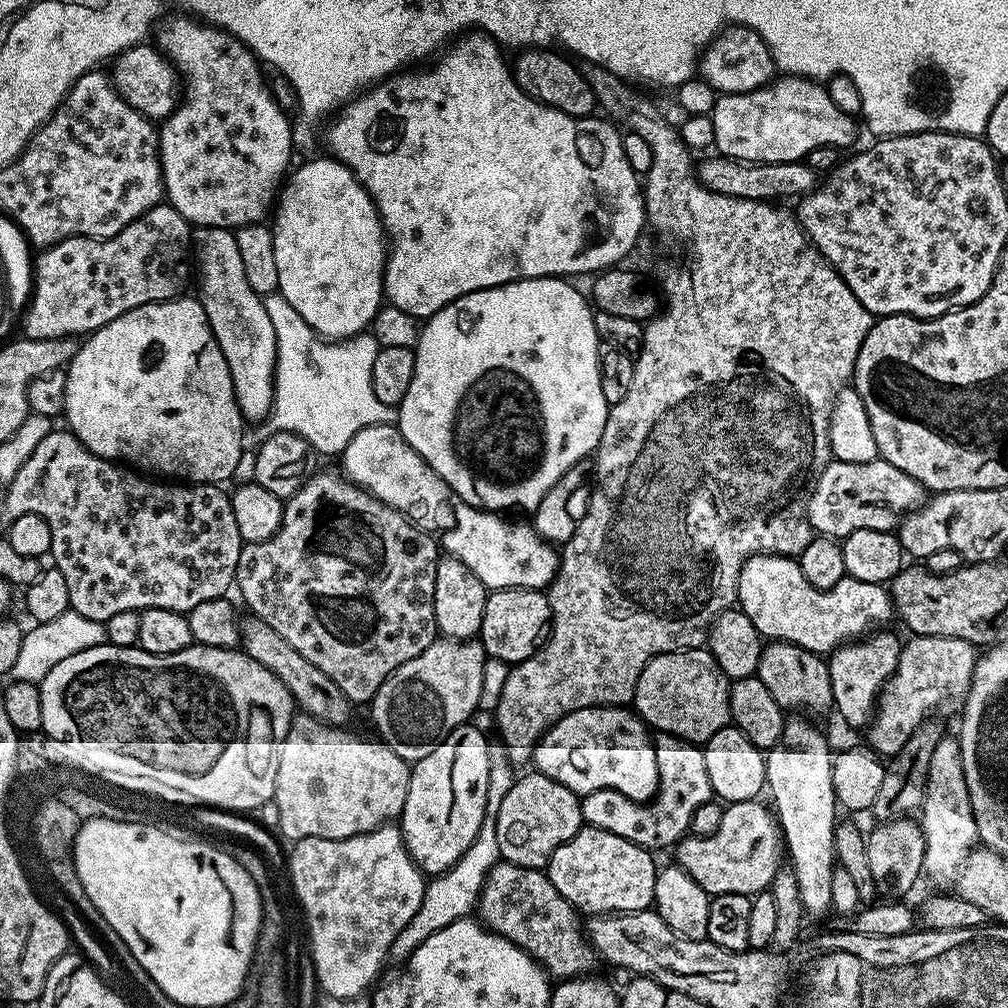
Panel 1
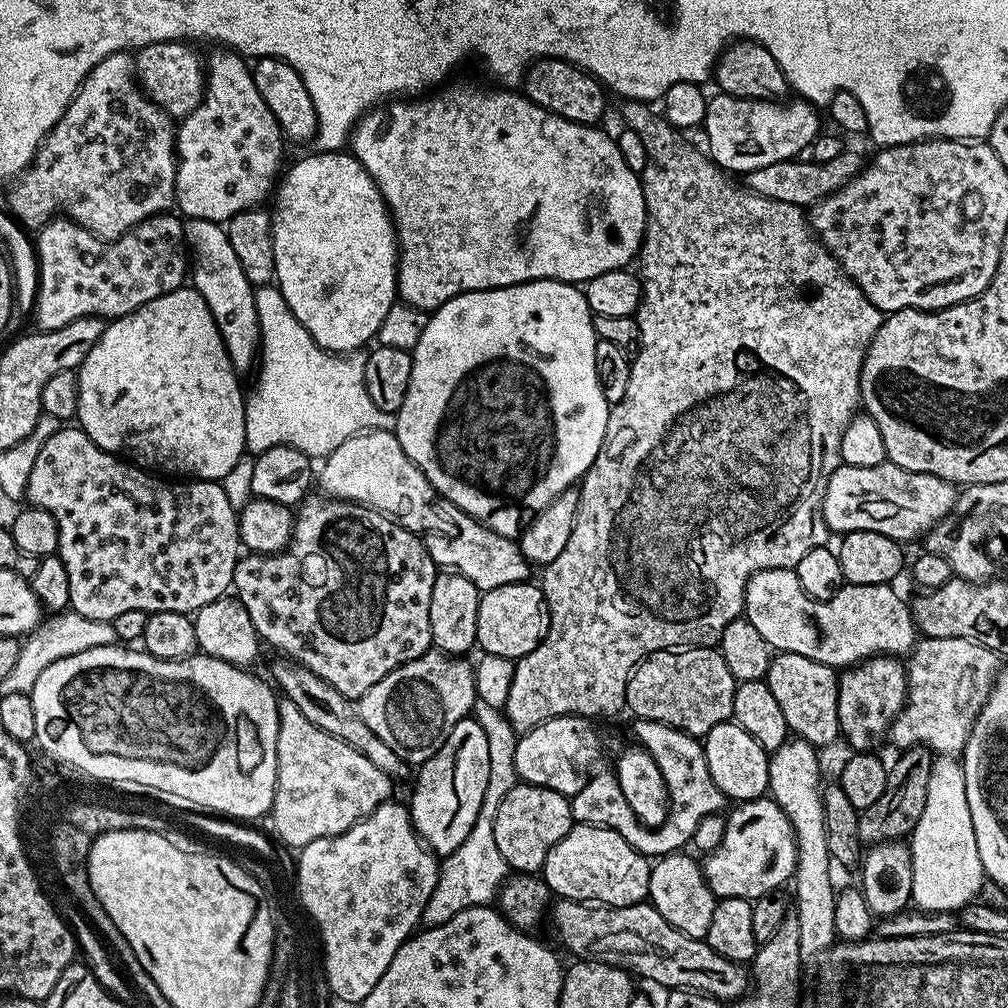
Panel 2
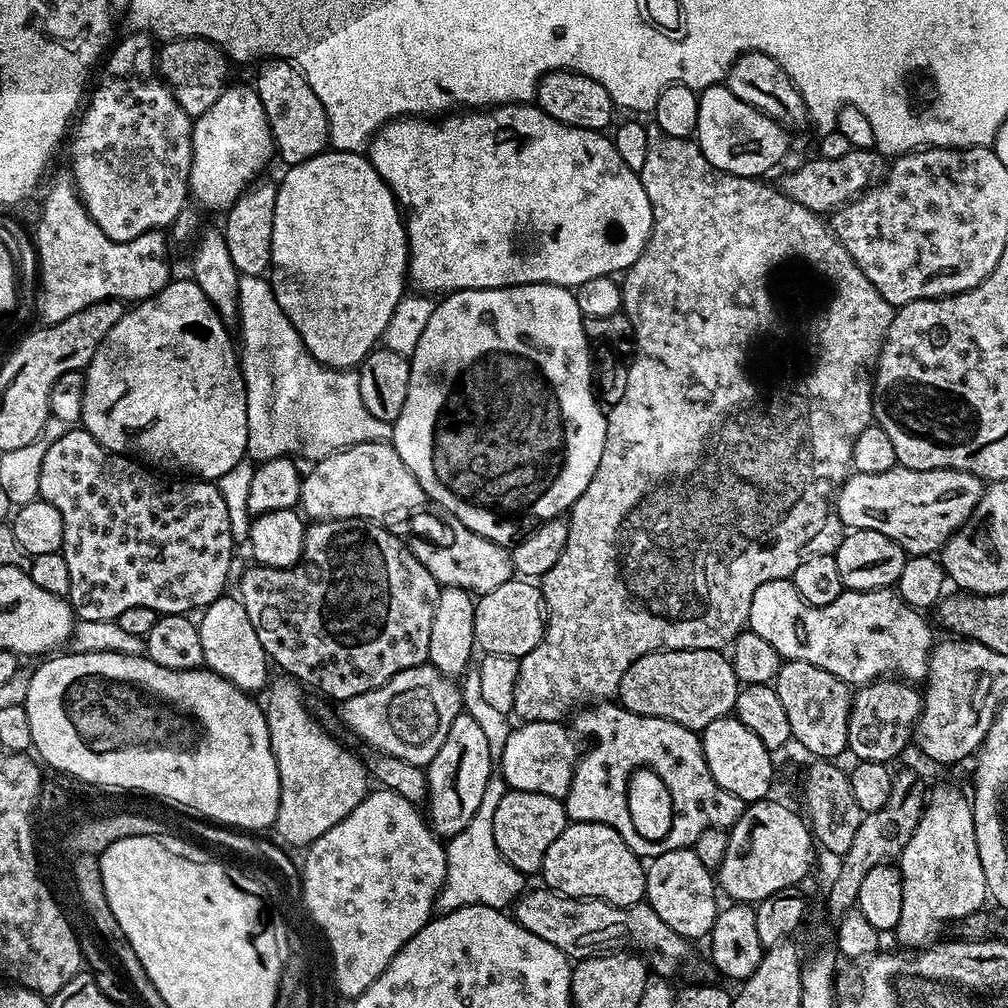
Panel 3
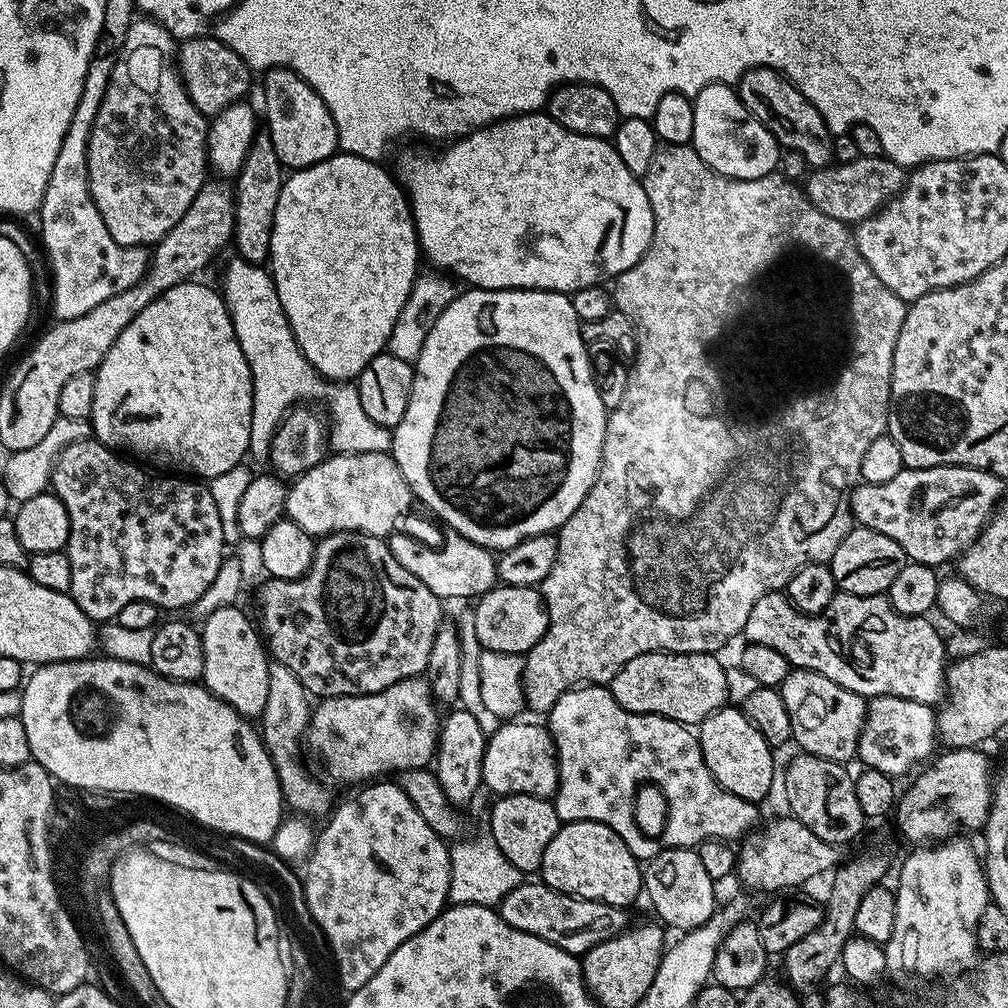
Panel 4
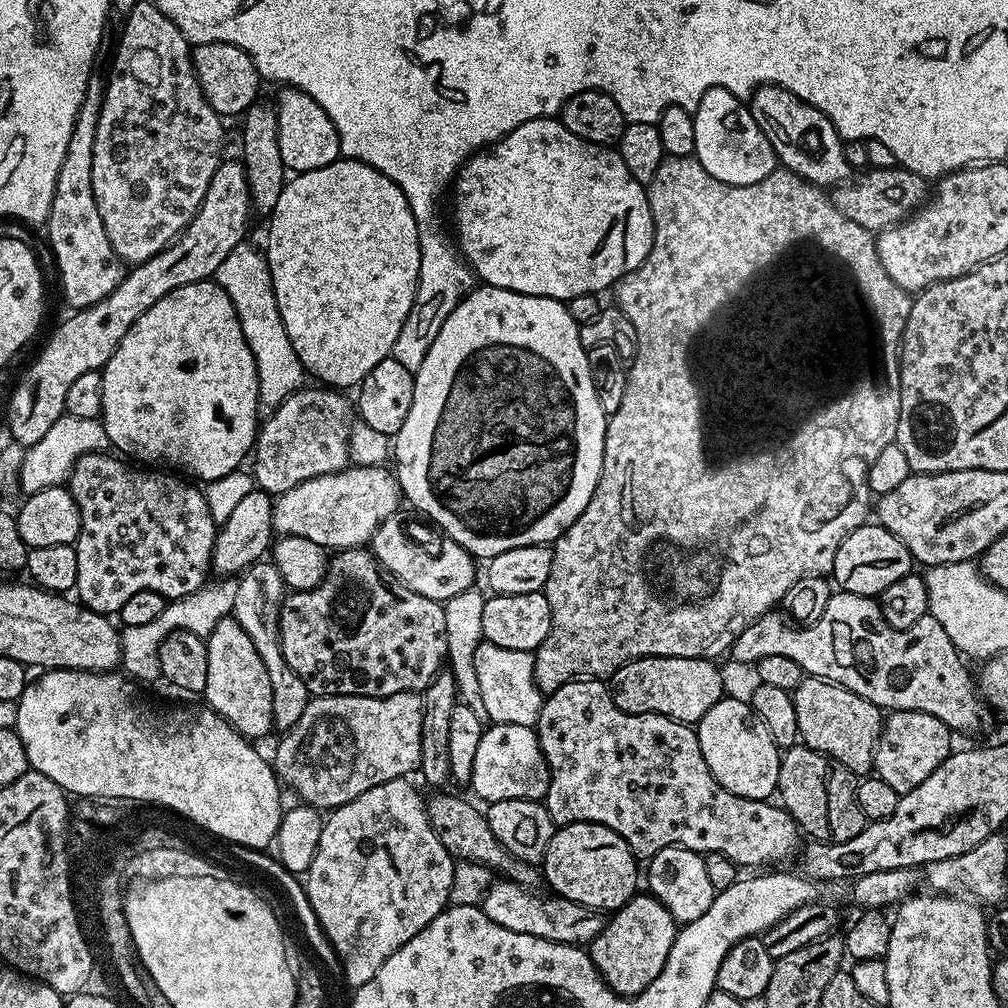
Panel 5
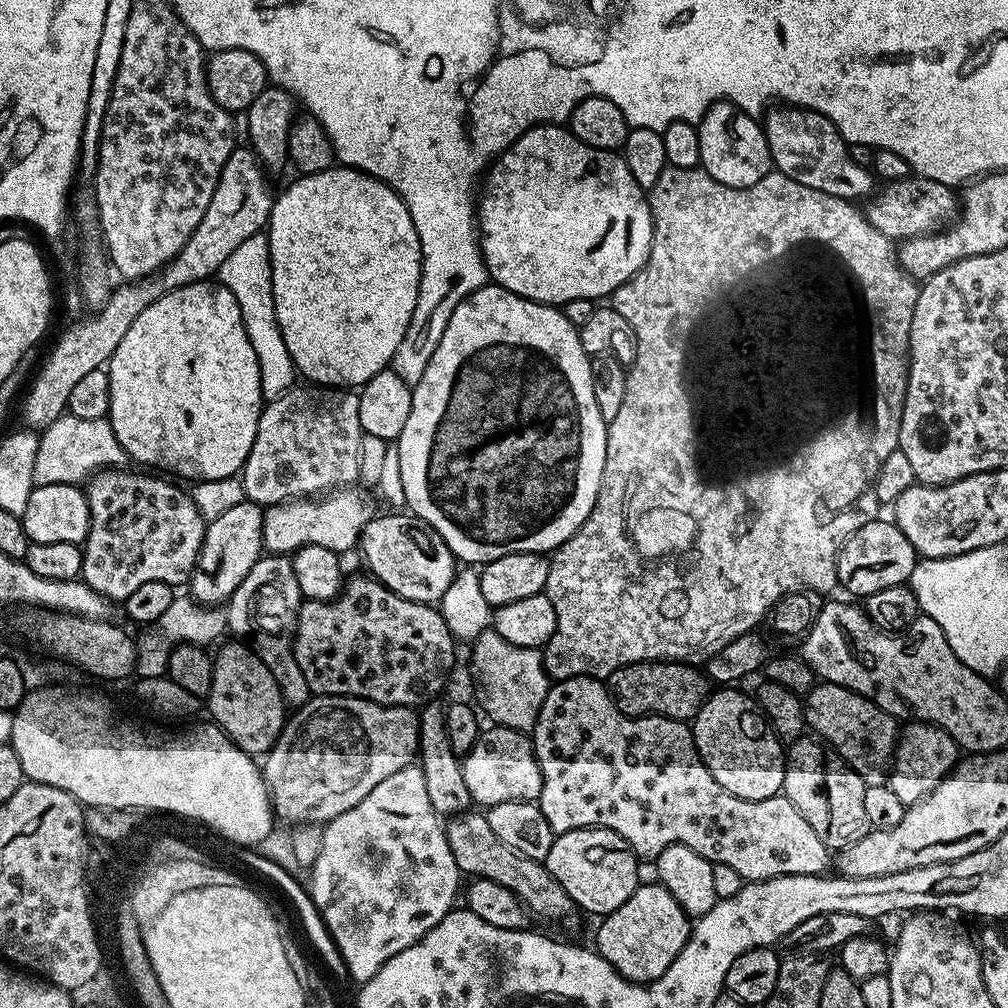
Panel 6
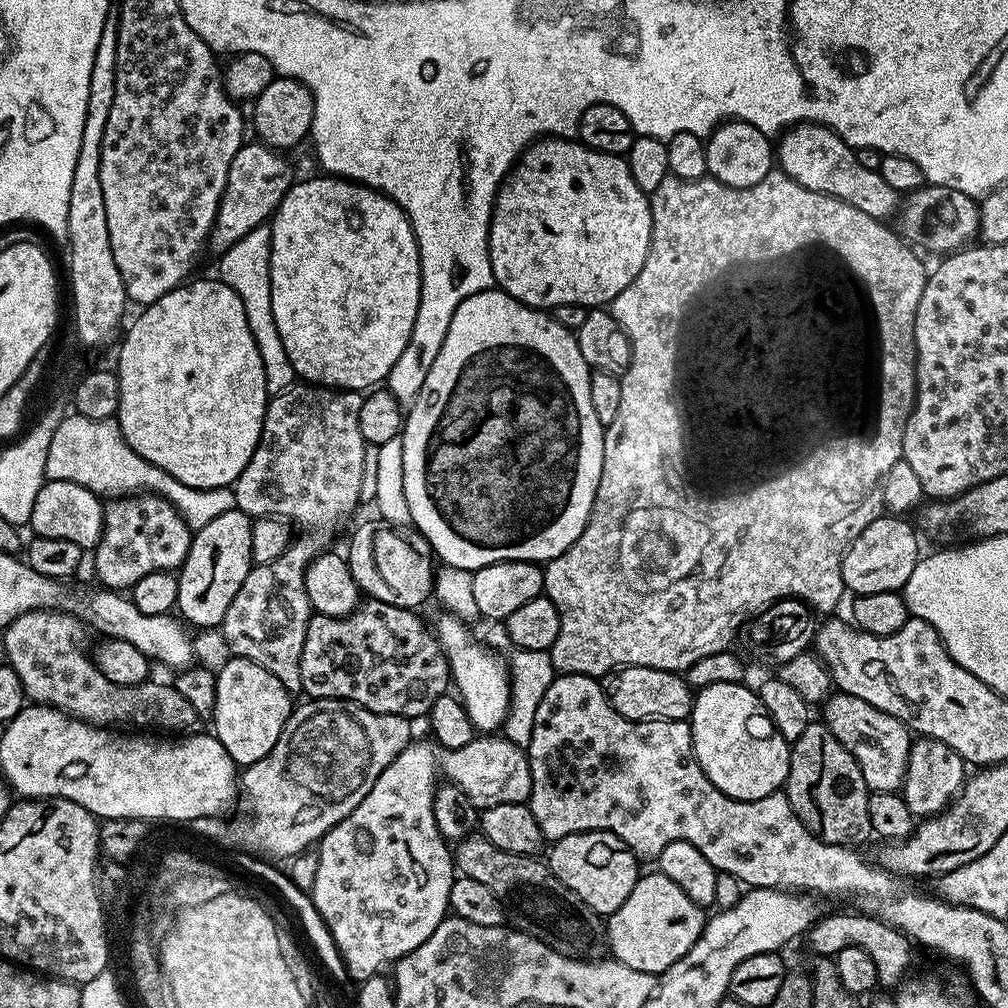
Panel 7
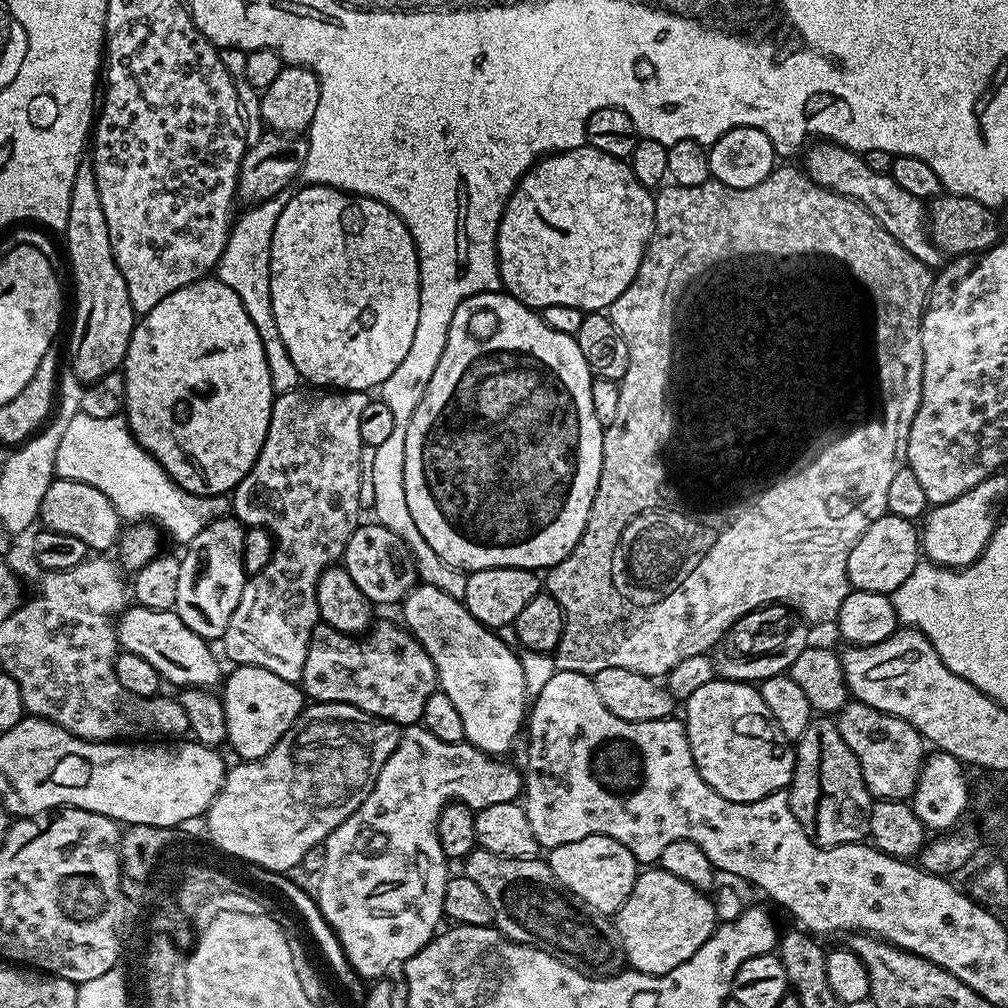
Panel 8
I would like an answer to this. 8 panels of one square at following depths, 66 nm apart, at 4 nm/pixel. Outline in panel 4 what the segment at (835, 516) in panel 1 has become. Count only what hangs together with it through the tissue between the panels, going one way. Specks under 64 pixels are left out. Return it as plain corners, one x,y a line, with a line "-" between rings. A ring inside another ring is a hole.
943,464
933,468
904,468
890,482
877,484
857,483
850,493
852,514
855,523
862,528
878,530
886,538
894,538
898,546
908,555
909,561
918,564
941,566
947,560
955,561
977,540
985,524
992,519
994,509
1001,503
1005,481
993,474
977,468
963,468
953,464

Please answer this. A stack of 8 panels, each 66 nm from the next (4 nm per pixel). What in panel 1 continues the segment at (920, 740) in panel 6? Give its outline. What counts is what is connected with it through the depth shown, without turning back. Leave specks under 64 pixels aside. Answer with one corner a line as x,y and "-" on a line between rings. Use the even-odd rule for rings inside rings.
876,630
863,638
842,644
827,657
834,712
852,728
864,730
872,723
876,701
884,689
884,683
892,677
898,666
902,647
901,637
884,631
888,630

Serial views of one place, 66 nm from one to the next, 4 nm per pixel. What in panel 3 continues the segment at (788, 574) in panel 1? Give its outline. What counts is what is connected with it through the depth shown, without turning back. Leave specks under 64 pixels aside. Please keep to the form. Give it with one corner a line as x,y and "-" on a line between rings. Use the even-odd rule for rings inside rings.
787,579
775,580
774,582
762,582
762,586
758,586
758,590
754,590
754,598
750,602
750,614
748,615
747,627
754,634
758,634
758,638
766,638
766,642
770,642
770,646
774,646
774,650
778,650
778,654
784,660
810,662
810,666
818,666
822,670
834,674
838,679
844,681
844,683
849,686
859,686
861,684
871,684
872,681
881,678
899,678
905,682
920,682
927,677
928,661
934,647
934,639
932,640
932,632
928,629
927,622
920,616
923,615
921,615
917,609
911,608
910,605
900,597
899,592
892,588
879,588
873,592
850,592
845,590
841,596
834,598
834,602
830,602
830,606
810,606
798,594
798,590
792,584
791,579

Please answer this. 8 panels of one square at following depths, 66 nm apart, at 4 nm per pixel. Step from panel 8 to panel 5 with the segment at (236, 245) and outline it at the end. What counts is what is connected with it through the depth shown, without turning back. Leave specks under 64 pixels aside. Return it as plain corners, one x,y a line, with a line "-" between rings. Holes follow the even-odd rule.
248,247
230,250
222,266
218,266
214,279
218,286
222,286
222,290
226,290
226,294
230,294
230,302
234,302
242,334
250,346
250,354
254,354
261,405
271,410
288,396
300,391
306,373
284,329
282,314
278,310
278,298
274,298
274,282
268,269
267,255
261,249
259,252
256,248

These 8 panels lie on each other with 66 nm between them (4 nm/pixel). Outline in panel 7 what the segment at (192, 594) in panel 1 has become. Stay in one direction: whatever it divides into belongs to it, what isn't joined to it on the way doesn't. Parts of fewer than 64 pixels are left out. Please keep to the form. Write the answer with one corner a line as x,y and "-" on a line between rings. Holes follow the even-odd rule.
129,494
112,498
104,504
104,529
96,543
96,576
105,589
130,590
138,578
151,572
176,572
183,564
192,545
194,532
169,500
155,494

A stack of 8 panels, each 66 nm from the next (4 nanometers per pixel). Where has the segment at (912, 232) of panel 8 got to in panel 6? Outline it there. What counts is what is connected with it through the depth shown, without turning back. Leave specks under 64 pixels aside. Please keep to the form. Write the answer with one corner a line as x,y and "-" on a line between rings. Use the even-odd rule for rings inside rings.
795,106
776,107
780,108
769,107
762,120
762,127
768,139
775,171
794,178
794,182
802,182
802,186
822,190
826,194
839,196
840,199
849,202
856,202
859,196
865,195
864,197
867,197
873,191
873,173
867,168
858,166
858,162
854,162
854,158
850,158
848,153
849,143
841,138
840,131
834,126
834,122
830,122
830,118

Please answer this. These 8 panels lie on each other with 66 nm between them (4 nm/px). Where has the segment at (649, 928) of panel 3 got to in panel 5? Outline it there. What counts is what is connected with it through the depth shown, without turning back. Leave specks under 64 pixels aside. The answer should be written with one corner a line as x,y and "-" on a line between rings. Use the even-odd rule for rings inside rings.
504,878
493,883
484,895
482,907
490,922
498,922
498,926
506,926
506,930
514,930
518,934
534,934
534,938
546,938
559,944
577,946
591,945
592,940
604,929
606,920
599,911
589,910
564,896
547,894
539,896
536,892
528,892
525,885
515,884
513,880

